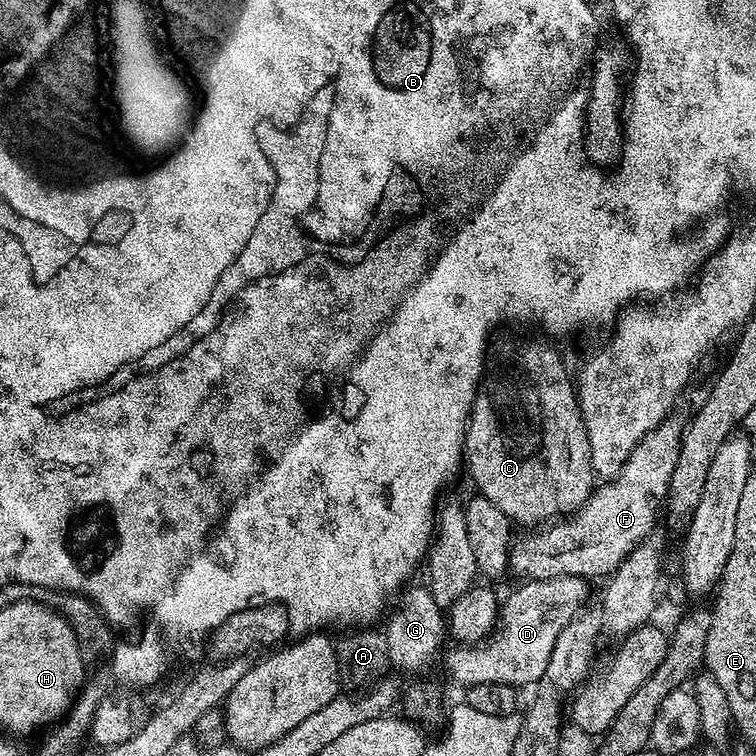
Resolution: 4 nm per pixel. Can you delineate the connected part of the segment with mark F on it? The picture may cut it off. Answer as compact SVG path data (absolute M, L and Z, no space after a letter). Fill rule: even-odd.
M669 418L656 427L650 434L646 434L643 441L638 444L630 454L630 458L624 464L622 471L617 476L611 477L607 482L593 491L591 498L584 503L584 505L578 509L578 511L567 517L561 518L555 522L549 523L547 526L541 527L533 536L528 536L525 540L517 539L510 548L510 568L514 573L517 572L521 577L521 581L529 582L531 580L550 580L552 578L562 578L563 576L583 576L585 578L593 578L592 576L601 576L601 578L607 578L616 571L616 567L619 566L625 558L635 550L643 540L649 539L653 535L652 532L656 528L656 519L661 519L662 516L662 505L667 501L668 498L668 487L670 486L670 478L674 478L674 466L678 466L678 450L680 449L680 439L682 437L681 425L675 424L675 419Z

